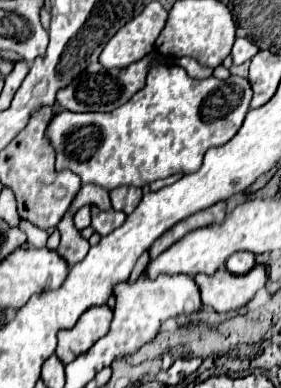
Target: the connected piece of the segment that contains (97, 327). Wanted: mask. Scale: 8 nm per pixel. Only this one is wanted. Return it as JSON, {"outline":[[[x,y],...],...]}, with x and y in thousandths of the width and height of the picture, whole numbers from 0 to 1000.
{"outline":[[[384,786],[320,791],[313,802],[299,802],[299,812],[285,812],[270,843],[206,858],[199,915],[228,936],[249,936],[285,910],[313,905],[356,869],[370,869],[377,853],[391,848],[391,832],[399,832],[399,796]]]}

